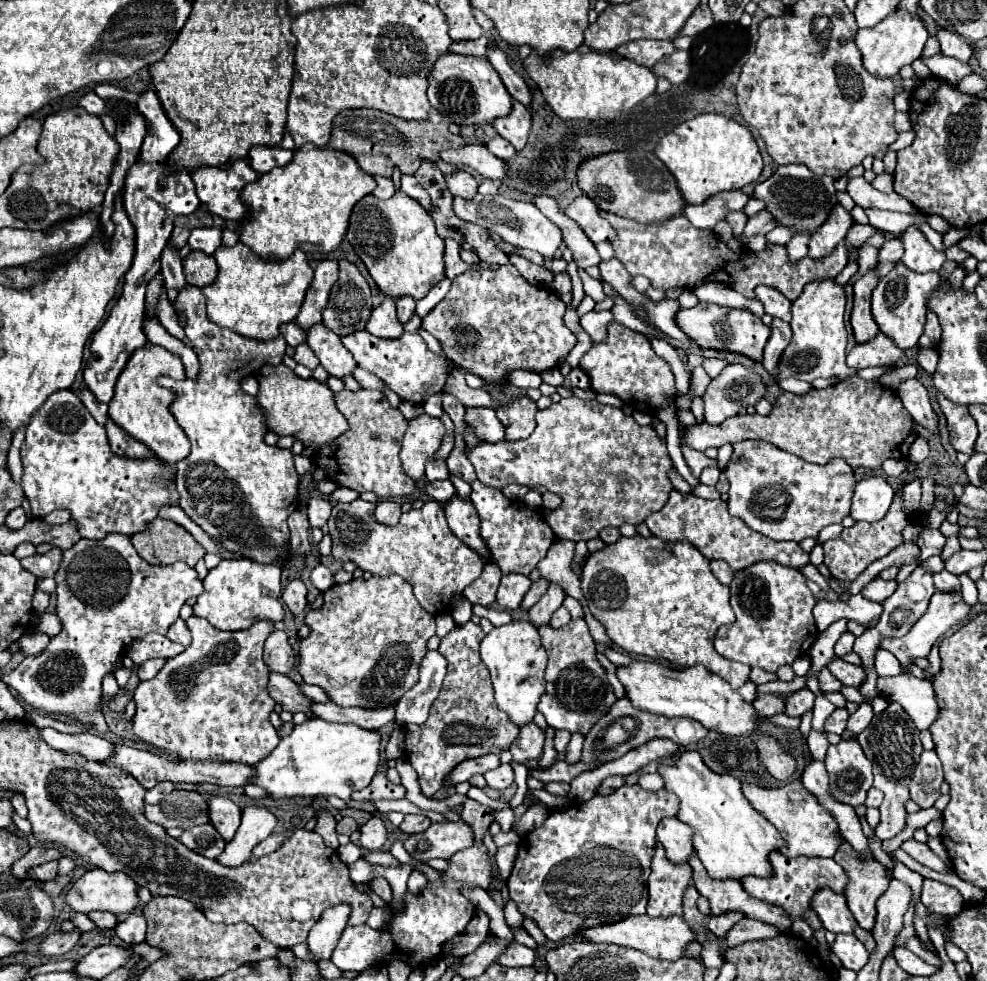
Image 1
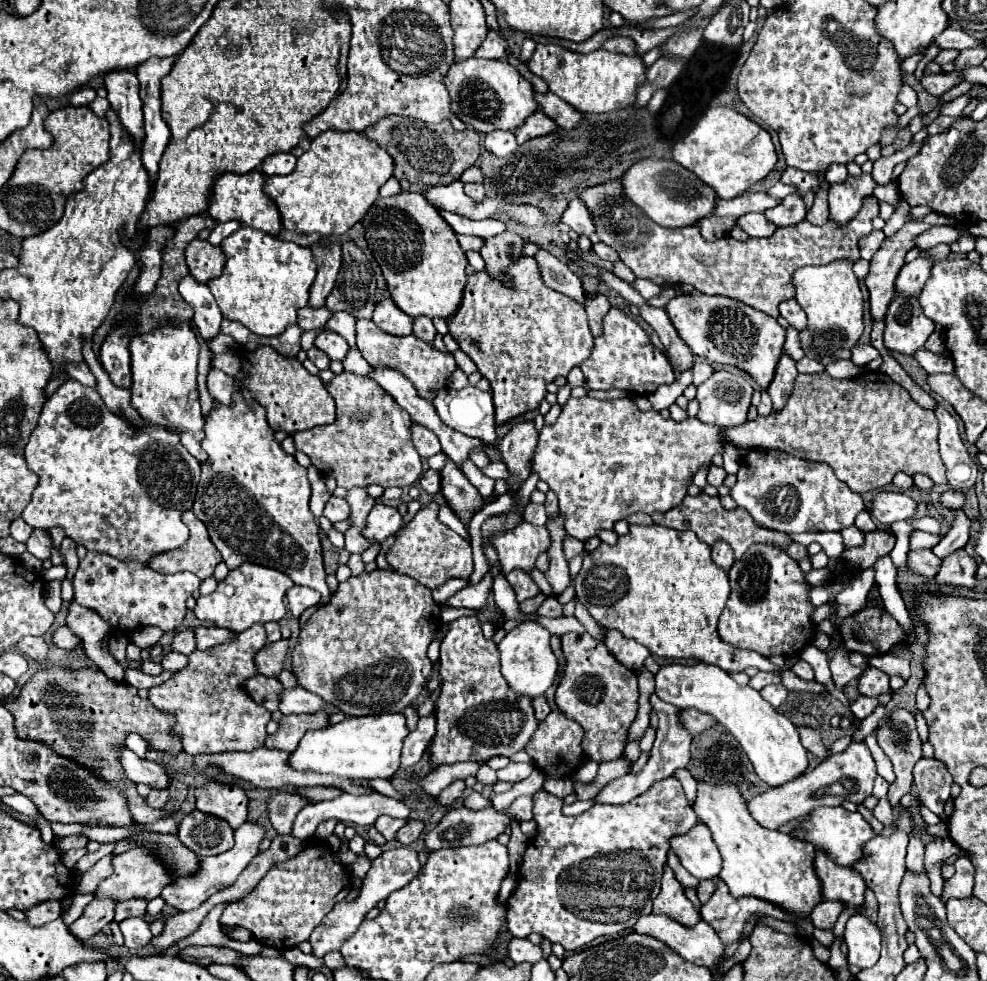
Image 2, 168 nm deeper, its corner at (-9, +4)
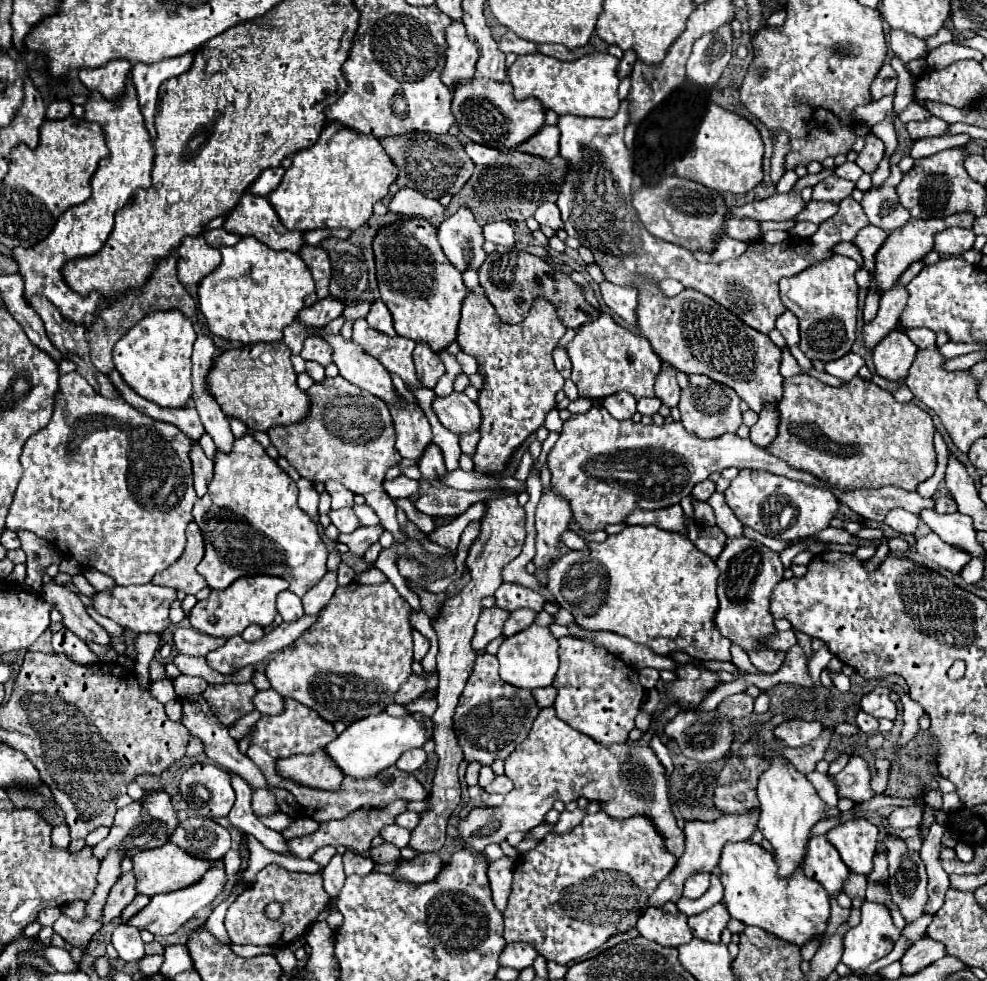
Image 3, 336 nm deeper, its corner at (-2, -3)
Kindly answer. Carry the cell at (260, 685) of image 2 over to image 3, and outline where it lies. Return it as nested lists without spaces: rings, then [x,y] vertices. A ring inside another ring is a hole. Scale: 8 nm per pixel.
[[[232,682],[208,684],[208,688],[204,690],[206,702],[210,704],[212,712],[224,726],[230,726],[234,720],[254,710],[254,704],[252,704],[254,694],[256,694],[256,688],[250,682],[246,684],[232,684]]]

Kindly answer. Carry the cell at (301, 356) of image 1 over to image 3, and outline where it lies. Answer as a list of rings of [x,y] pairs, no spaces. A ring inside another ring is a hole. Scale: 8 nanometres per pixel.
[[[306,362],[306,374],[314,380],[314,382],[322,382],[324,376],[324,366],[320,366],[318,362]]]

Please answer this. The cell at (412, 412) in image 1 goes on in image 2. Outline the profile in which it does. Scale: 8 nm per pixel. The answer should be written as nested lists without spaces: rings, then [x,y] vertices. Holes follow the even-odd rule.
[[[351,349],[349,355],[343,359],[343,369],[349,373],[355,373],[355,375],[363,375],[363,377],[369,377],[373,373],[373,367],[369,367],[365,363],[365,359],[361,357],[361,353],[357,349]]]

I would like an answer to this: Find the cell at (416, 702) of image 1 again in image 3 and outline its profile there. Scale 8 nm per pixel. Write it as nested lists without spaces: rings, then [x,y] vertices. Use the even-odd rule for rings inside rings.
[[[418,748],[418,750],[406,752],[406,754],[396,762],[396,766],[398,766],[400,770],[404,770],[404,772],[414,772],[414,770],[418,770],[424,762],[426,762],[426,752],[424,752],[422,748]]]

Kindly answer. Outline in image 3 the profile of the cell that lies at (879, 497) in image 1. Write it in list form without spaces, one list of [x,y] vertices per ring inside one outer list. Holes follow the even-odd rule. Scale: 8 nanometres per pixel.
[[[890,510],[890,514],[886,514],[884,522],[886,522],[892,530],[896,530],[896,532],[900,532],[900,534],[914,534],[916,528],[918,528],[920,518],[918,518],[916,514],[906,512],[906,510]]]

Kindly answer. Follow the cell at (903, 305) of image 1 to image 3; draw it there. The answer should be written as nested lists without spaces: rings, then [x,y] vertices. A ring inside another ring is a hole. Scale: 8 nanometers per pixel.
[[[892,330],[872,352],[876,374],[890,382],[904,380],[908,376],[908,368],[912,366],[916,352],[918,348],[904,332]]]

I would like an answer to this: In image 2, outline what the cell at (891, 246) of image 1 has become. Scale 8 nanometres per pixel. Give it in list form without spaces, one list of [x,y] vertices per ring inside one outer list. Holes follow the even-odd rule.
[[[949,225],[931,227],[931,229],[927,229],[927,231],[923,231],[921,235],[915,237],[915,247],[929,249],[929,247],[935,247],[939,243],[951,245],[955,239],[959,239],[959,229],[957,227],[949,227]]]

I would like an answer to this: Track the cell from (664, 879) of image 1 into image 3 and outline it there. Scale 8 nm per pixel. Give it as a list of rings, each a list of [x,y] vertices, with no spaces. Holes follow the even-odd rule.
[[[676,904],[664,906],[662,910],[646,910],[636,924],[640,936],[646,940],[658,942],[660,946],[678,948],[692,940],[692,932],[688,928],[688,916],[682,914]]]

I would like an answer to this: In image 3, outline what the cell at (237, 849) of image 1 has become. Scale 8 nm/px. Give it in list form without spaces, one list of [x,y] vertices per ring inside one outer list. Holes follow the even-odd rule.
[[[218,860],[208,870],[208,874],[194,886],[188,886],[188,888],[176,890],[176,892],[168,892],[168,894],[156,894],[146,908],[142,908],[138,914],[134,914],[128,920],[128,926],[134,926],[138,930],[148,930],[154,936],[168,936],[168,934],[176,932],[184,922],[188,922],[198,910],[212,904],[216,900],[216,896],[224,890],[224,884],[226,884],[226,872],[224,872],[224,864]]]

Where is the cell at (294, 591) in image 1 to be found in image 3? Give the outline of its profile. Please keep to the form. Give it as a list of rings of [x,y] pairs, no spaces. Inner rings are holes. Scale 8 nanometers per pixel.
[[[284,590],[284,592],[278,594],[276,608],[278,608],[278,614],[282,616],[284,622],[294,622],[294,620],[298,620],[300,616],[304,616],[300,598],[298,598],[296,594],[292,594],[290,590]]]

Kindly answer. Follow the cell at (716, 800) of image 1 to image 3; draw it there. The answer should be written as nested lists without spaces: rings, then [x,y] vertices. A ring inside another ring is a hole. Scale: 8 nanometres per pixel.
[[[752,842],[726,844],[720,856],[720,880],[724,886],[724,900],[732,918],[746,926],[758,926],[766,934],[786,940],[796,946],[820,938],[826,932],[830,920],[830,902],[826,890],[812,878],[806,878],[802,870],[794,878],[782,880],[776,876],[778,866],[770,852]]]

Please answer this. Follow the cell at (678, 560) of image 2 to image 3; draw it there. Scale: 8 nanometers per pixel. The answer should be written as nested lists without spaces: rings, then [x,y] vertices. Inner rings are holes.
[[[626,526],[620,534],[608,536],[600,544],[588,542],[586,550],[558,556],[546,572],[546,588],[562,608],[572,612],[576,624],[586,630],[606,630],[626,636],[632,642],[646,644],[652,652],[662,656],[670,652],[686,652],[696,660],[730,662],[732,658],[730,640],[724,638],[714,624],[714,614],[718,610],[718,566],[682,534],[666,532],[656,526]]]

